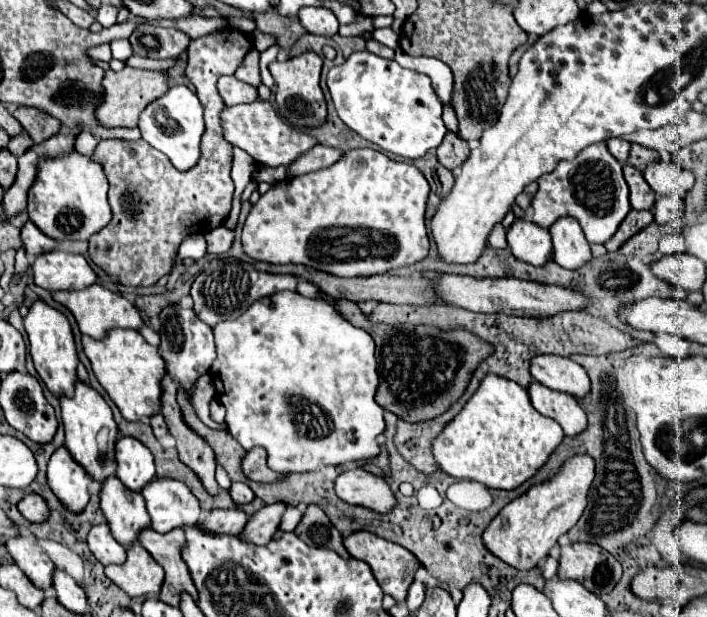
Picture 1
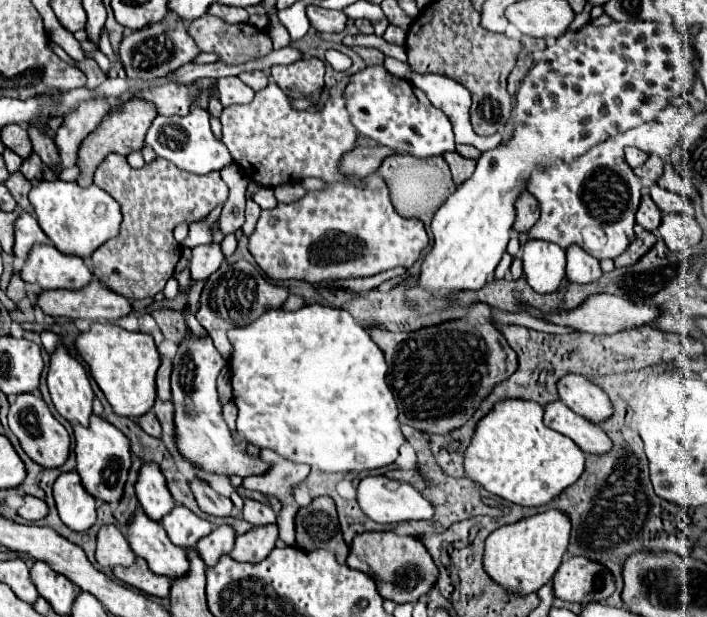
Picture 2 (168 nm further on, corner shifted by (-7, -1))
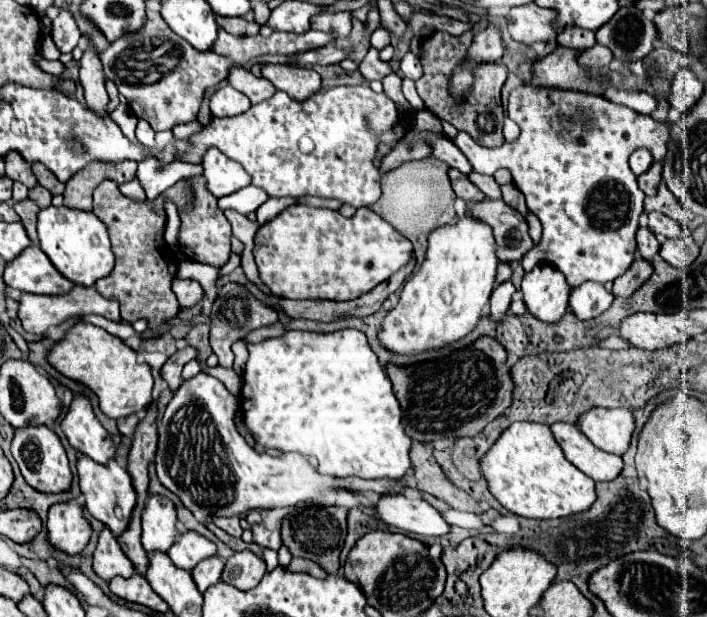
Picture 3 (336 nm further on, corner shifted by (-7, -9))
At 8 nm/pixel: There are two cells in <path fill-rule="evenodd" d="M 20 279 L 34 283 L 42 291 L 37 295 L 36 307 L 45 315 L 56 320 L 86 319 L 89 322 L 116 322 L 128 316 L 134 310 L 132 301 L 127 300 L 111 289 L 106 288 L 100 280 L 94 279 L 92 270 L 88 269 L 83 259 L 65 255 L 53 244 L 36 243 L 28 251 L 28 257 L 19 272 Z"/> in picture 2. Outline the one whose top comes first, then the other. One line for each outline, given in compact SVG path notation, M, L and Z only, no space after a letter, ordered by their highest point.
M36 243L28 251L28 257L19 272L20 279L27 283L34 283L42 290L79 289L85 287L94 279L92 270L88 269L83 259L72 255L65 255L58 251L53 244Z
M92 279L85 287L79 289L42 290L37 295L36 307L45 315L50 315L56 320L86 319L89 322L116 322L128 316L134 310L132 301L127 300L111 289L106 288L100 280Z

